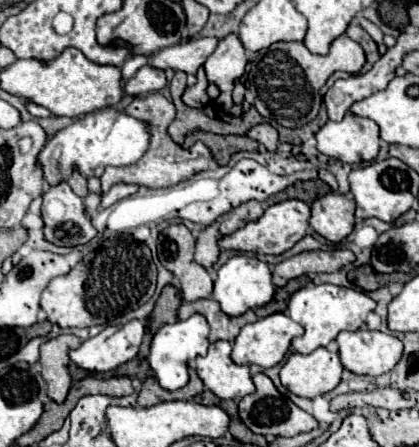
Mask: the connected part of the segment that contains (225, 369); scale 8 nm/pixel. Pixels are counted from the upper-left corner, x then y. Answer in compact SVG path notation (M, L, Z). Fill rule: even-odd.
M213 342L205 356L195 358L193 368L197 370L203 384L221 400L239 402L243 396L255 392L255 384L249 374L249 366L237 366L229 358L229 342Z

